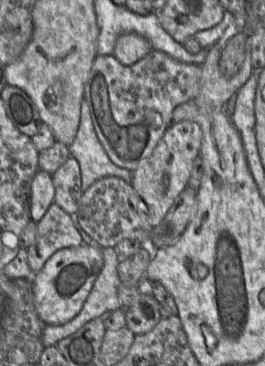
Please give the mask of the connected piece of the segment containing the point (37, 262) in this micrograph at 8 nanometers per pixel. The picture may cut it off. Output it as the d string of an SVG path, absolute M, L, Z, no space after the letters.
M53 202L37 222L35 241L27 248L29 267L36 274L57 251L82 244L82 238L72 223L72 216Z

